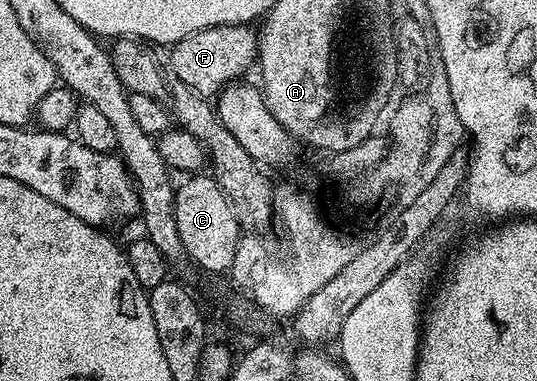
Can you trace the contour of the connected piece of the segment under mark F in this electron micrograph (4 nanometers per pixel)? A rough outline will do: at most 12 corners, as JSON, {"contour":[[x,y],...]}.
{"contour":[[219,25],[171,48],[171,68],[203,97],[257,60],[259,34]]}

